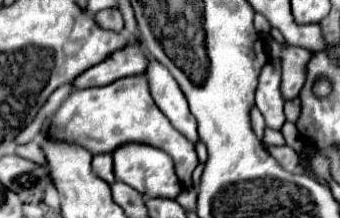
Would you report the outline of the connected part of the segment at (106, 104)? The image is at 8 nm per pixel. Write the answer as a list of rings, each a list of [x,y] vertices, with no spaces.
[[[143,74],[139,76],[127,76],[121,80],[115,80],[107,86],[99,88],[85,88],[85,90],[75,90],[63,106],[53,114],[49,130],[49,136],[59,138],[59,140],[71,140],[87,148],[91,154],[99,152],[113,152],[125,142],[145,142],[155,148],[165,150],[171,154],[175,166],[177,166],[177,176],[181,184],[191,186],[191,172],[197,166],[197,154],[195,146],[183,138],[167,120],[167,116],[157,108],[157,104],[151,98],[147,78]]]

